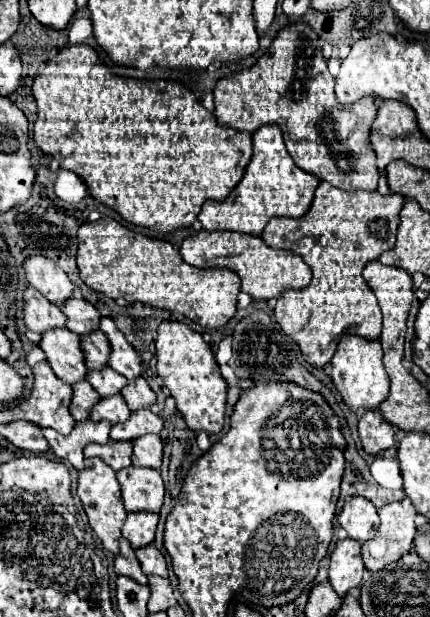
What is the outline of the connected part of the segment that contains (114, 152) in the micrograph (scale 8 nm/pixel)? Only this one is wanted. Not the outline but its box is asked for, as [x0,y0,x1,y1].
[32,45,252,233]

